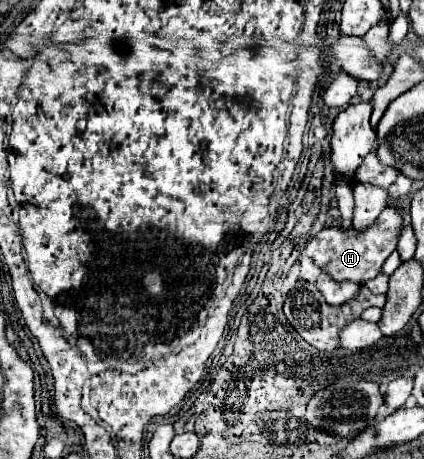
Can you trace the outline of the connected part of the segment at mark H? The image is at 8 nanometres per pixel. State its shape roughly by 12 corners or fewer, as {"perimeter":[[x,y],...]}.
{"perimeter":[[394,209],[362,233],[324,227],[306,255],[334,281],[366,283],[396,249]]}

